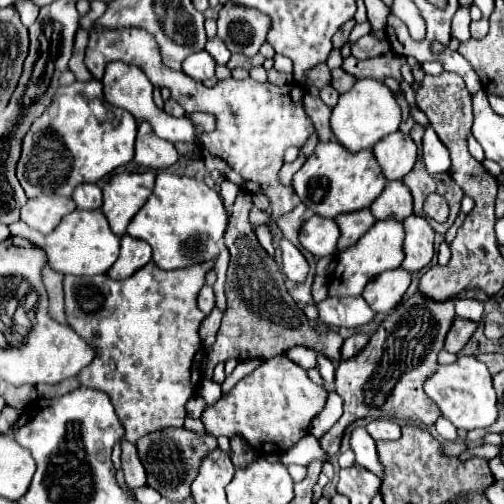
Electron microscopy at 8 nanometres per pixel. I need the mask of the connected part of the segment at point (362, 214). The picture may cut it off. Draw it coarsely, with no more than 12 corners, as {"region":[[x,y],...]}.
{"region":[[368,208],[334,218],[340,228],[336,254],[354,246],[376,222]]}

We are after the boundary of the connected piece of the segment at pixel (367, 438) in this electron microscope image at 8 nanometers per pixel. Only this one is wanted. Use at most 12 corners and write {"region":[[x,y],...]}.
{"region":[[354,428],[350,448],[356,464],[382,478],[376,446],[366,428]]}

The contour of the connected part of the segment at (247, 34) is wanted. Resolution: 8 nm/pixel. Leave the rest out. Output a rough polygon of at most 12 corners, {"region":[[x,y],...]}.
{"region":[[226,2],[218,38],[232,54],[254,56],[270,16]]}

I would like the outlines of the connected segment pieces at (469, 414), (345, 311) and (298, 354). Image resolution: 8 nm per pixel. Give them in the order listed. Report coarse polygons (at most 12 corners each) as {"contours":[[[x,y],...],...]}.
{"contours":[[[474,356],[438,364],[424,392],[460,430],[496,420],[496,392]],[[362,296],[326,298],[316,304],[318,322],[360,328],[374,312]],[[290,348],[290,360],[306,368],[316,368],[318,354],[310,348]]]}

